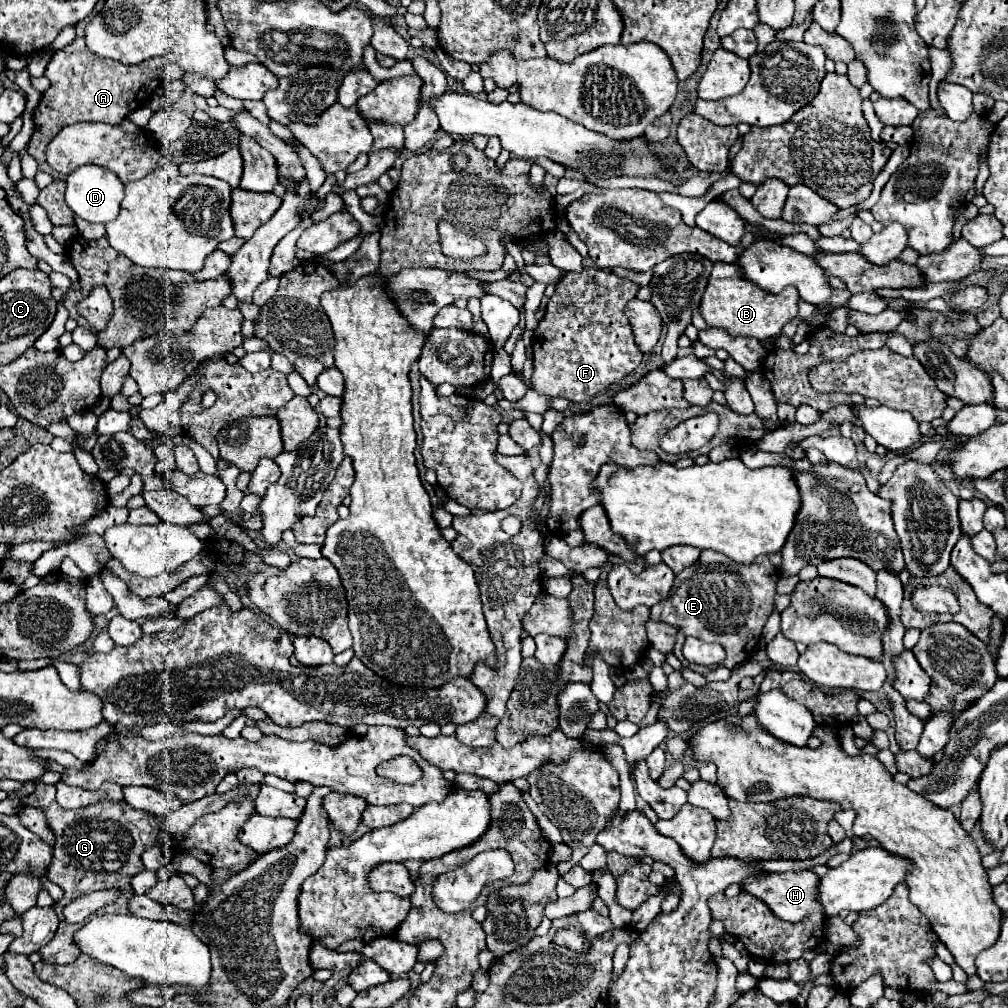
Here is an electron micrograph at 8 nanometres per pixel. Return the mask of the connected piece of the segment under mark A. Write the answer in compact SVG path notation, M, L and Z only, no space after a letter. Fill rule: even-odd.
M75 38L67 48L55 52L45 76L51 80L51 88L43 94L39 110L35 110L35 132L27 146L29 156L39 164L45 164L47 144L59 134L63 126L75 122L107 122L121 124L129 112L147 104L153 92L165 82L165 62L159 58L143 60L137 66L123 66L111 58L101 58L87 50L83 38Z

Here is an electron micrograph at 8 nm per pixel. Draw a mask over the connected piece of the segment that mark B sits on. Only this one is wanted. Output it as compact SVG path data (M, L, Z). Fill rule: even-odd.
M715 262L701 300L701 316L709 326L723 328L731 336L751 336L757 340L779 336L783 326L797 318L799 292L795 288L785 288L785 292L781 294L771 294L753 284L751 280L743 278L743 272L739 270L741 268L737 262Z

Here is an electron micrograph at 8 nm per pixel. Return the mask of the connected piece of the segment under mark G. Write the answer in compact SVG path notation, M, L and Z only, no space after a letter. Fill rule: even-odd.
M41 780L23 782L23 786L19 790L15 790L15 798L23 806L39 808L45 814L51 832L55 834L55 846L53 846L55 860L47 872L47 878L65 890L65 898L55 902L57 916L61 918L55 938L47 946L43 946L39 950L39 954L41 954L43 962L69 964L81 954L81 948L75 942L73 924L67 924L65 918L61 916L63 906L69 904L73 898L79 898L79 896L95 892L95 890L121 888L123 896L119 896L119 900L113 906L105 908L103 914L127 914L129 912L127 904L129 904L131 896L135 896L135 892L131 888L131 878L145 870L145 866L141 862L141 854L157 842L159 824L153 814L135 810L127 802L123 802L123 804L99 802L99 804L79 808L79 810L63 810L55 800L55 786L45 784Z

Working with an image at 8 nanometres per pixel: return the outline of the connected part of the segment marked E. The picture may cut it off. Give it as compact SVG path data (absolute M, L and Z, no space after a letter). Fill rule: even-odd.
M703 550L699 560L675 576L673 594L665 602L651 608L651 620L665 622L679 628L679 646L687 636L695 636L703 642L717 642L725 648L727 660L723 666L735 668L751 658L767 616L773 610L775 582L779 574L769 556L759 556L757 562L743 566L719 556L719 552Z

